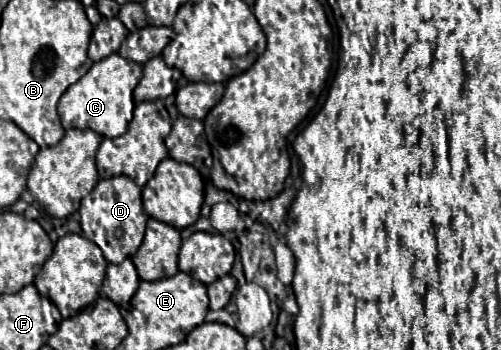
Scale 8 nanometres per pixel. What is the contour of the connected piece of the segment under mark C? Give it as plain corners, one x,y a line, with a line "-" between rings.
112,53
102,61
96,61
90,67
90,71
80,81
70,85
60,97
58,115
60,115
62,127
92,129
98,135
110,137
110,139
120,137
122,133
126,133
128,123
132,121
132,109
134,109
132,91
138,85
140,77
142,77
142,65
136,65
136,71
134,71
130,61
126,61
118,53

